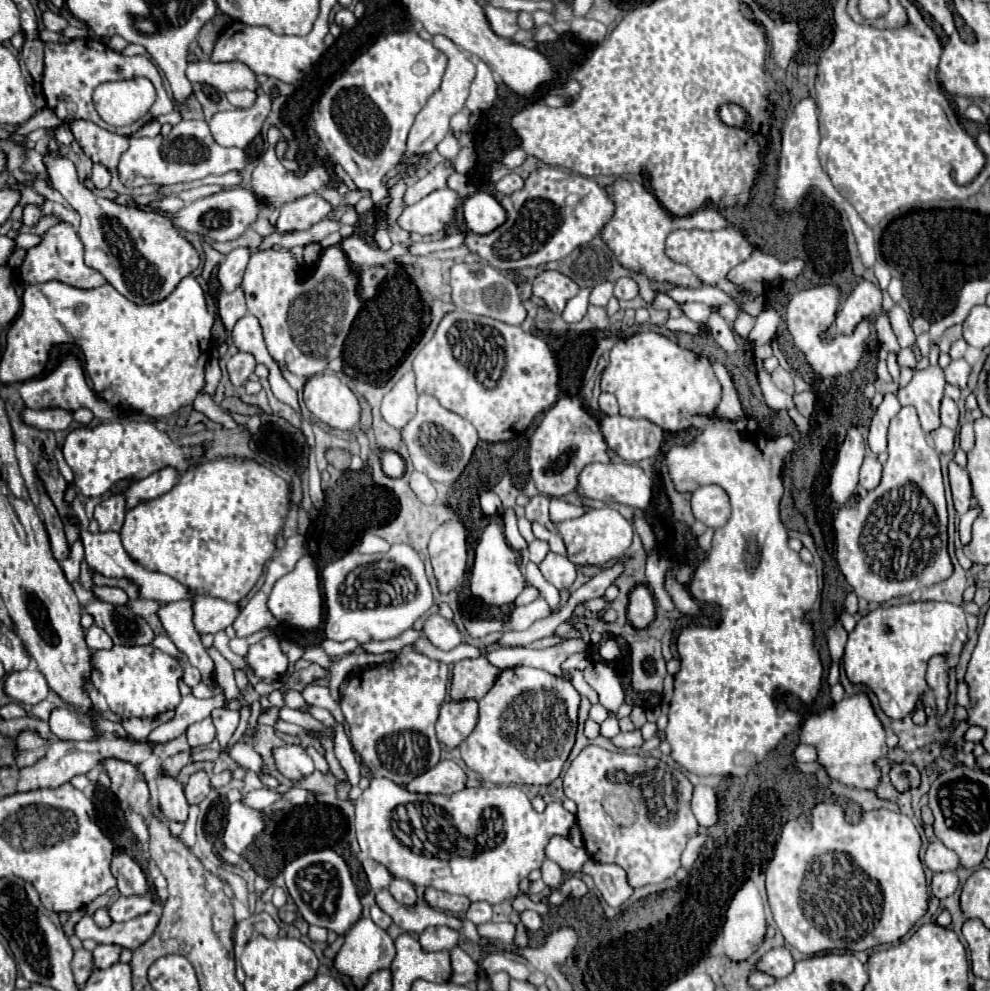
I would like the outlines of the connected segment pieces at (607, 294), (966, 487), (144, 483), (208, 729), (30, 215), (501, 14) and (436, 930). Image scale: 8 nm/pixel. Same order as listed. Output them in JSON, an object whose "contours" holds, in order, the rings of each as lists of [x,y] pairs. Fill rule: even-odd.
{"contours":[[[[600,283],[600,285],[596,285],[594,289],[592,289],[592,293],[590,293],[590,305],[596,305],[596,307],[606,307],[606,303],[610,301],[610,297],[612,297],[612,283]]],[[[950,461],[948,477],[950,477],[954,509],[960,515],[964,515],[970,509],[970,499],[972,499],[972,485],[970,485],[970,479],[968,479],[968,471],[964,467],[960,467],[958,463]]],[[[166,467],[138,483],[132,483],[126,491],[126,509],[132,509],[132,505],[140,505],[140,501],[150,501],[156,499],[160,495],[164,495],[166,491],[170,491],[178,481],[178,473],[172,467]]],[[[204,719],[204,721],[188,727],[186,737],[188,737],[190,749],[196,749],[200,745],[210,745],[214,741],[214,737],[216,737],[216,729],[212,725],[212,719]]],[[[26,205],[24,215],[22,215],[22,223],[32,227],[32,225],[36,225],[40,221],[40,217],[42,217],[42,211],[40,211],[38,205]]],[[[492,5],[484,7],[484,15],[488,19],[488,25],[492,25],[492,31],[498,37],[512,37],[518,31],[518,23],[516,23],[516,13],[506,11],[506,9],[496,9]]],[[[428,927],[418,937],[418,941],[426,953],[452,949],[458,943],[458,939],[460,939],[460,933],[454,929],[448,929],[448,927]]]]}

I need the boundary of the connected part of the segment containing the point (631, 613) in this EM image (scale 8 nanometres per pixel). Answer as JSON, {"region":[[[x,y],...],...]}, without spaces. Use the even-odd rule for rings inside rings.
{"region":[[[636,585],[630,591],[630,601],[628,601],[628,611],[626,617],[634,629],[644,629],[648,627],[654,617],[656,617],[656,603],[654,595],[646,585]]]}

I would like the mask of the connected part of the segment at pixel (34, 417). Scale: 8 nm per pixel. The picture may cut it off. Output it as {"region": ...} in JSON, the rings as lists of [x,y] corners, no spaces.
{"region":[[[24,409],[22,423],[40,431],[64,431],[72,423],[72,413],[64,409],[44,409],[44,411]]]}

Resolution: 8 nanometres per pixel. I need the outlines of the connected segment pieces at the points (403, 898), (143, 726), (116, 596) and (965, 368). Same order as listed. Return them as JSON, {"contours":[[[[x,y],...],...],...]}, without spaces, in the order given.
{"contours":[[[[396,879],[390,883],[390,891],[394,895],[394,899],[400,903],[400,905],[412,905],[416,903],[416,891],[414,887],[406,881],[406,879]]],[[[166,711],[166,713],[162,713],[162,715],[158,715],[158,717],[152,717],[152,719],[124,719],[124,721],[122,721],[122,727],[124,727],[124,731],[126,731],[130,737],[134,737],[134,739],[144,739],[144,737],[148,737],[148,733],[150,733],[156,725],[166,723],[168,719],[172,719],[172,715],[174,715],[174,711]]],[[[92,585],[92,593],[100,601],[108,601],[108,603],[114,603],[114,605],[126,605],[128,603],[128,595],[122,589],[116,589],[116,587]]],[[[964,359],[950,361],[950,365],[944,369],[946,383],[950,383],[950,385],[956,385],[956,387],[960,387],[960,389],[964,389],[964,387],[966,387],[968,375],[970,375],[970,365],[968,365]]]]}

